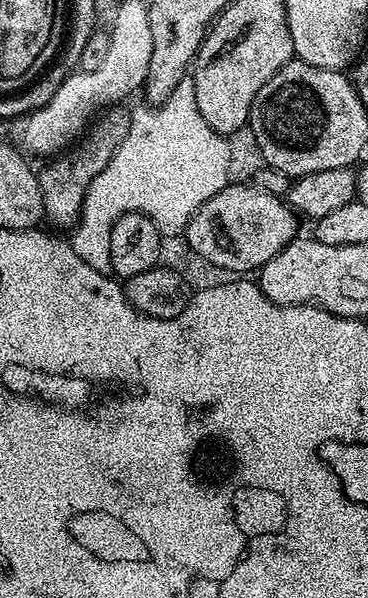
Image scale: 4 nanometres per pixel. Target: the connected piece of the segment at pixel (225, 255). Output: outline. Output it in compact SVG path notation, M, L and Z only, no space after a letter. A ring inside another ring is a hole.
M254 183L232 184L225 187L224 190L217 191L217 195L213 195L213 199L209 199L198 211L196 211L187 225L185 240L187 239L188 247L191 248L201 260L208 261L209 264L216 265L219 269L228 269L228 271L231 272L228 274L231 275L247 275L250 274L247 273L250 269L252 269L252 271L262 269L265 263L269 263L269 259L273 259L273 255L277 255L283 248L285 248L285 246L287 246L287 244L289 244L289 242L296 240L298 233L295 232L299 229L298 220L300 221L300 218L297 216L295 210L287 204L284 198L273 195L269 191L261 191Z

